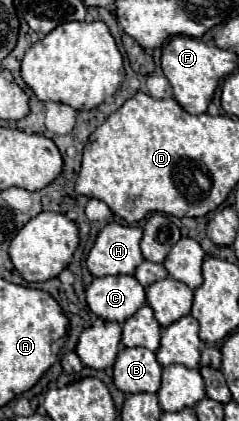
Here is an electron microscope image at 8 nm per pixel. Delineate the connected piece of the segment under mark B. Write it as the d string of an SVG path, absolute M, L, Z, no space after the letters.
M121 348L115 366L113 382L121 392L157 392L161 386L161 364L147 348Z

